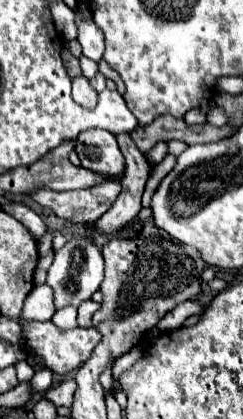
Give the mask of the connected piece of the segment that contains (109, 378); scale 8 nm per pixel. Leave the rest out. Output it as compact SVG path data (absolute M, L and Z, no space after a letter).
M115 358L105 366L105 370L103 370L103 374L101 374L101 378L99 378L99 382L101 382L101 386L103 386L103 392L105 392L105 396L109 396L111 394L111 390L113 390L113 374L111 374L111 368L113 368L113 362L115 362Z

